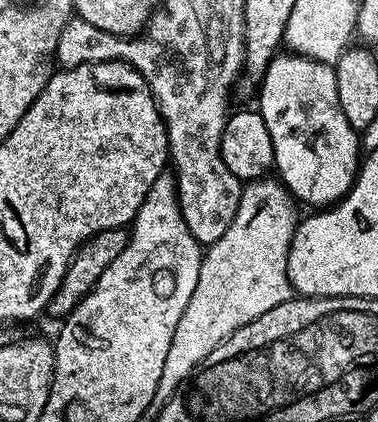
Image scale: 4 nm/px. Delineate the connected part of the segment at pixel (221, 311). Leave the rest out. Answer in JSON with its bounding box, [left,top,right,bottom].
[154,179,299,405]

